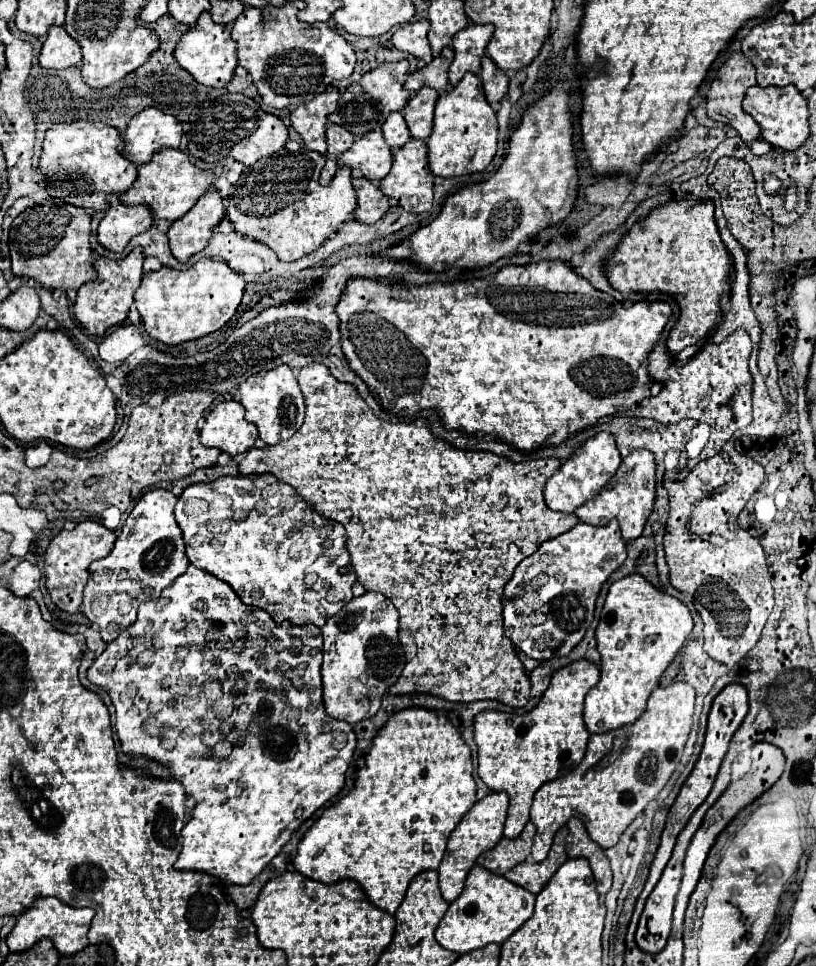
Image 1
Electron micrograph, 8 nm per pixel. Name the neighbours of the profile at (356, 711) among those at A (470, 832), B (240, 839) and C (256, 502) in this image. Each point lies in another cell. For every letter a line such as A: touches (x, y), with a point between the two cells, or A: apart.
A: apart
B: touches (322, 685)
C: touches (337, 611)

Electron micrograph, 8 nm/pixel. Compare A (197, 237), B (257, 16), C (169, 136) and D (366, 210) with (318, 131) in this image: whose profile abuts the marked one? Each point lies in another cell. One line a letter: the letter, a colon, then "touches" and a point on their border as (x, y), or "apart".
A: apart
B: touches (319, 93)
C: apart
D: apart

